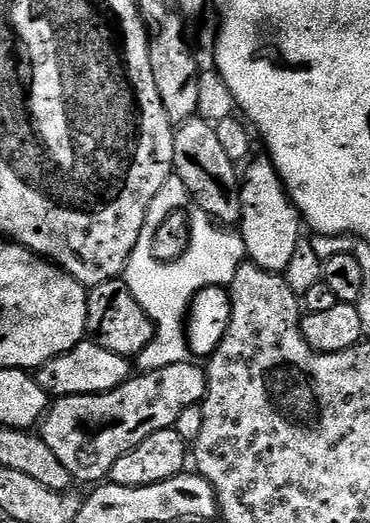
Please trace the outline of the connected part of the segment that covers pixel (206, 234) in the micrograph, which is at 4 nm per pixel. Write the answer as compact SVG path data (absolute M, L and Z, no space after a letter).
M196 212L193 245L182 261L170 266L159 266L150 256L152 232L147 228L140 232L140 240L132 252L124 271L127 288L136 296L136 304L154 321L154 338L136 356L139 371L168 368L168 364L187 361L190 354L187 342L187 315L191 302L202 289L209 286L229 287L243 262L247 261L247 248L241 233L214 221L208 212Z

